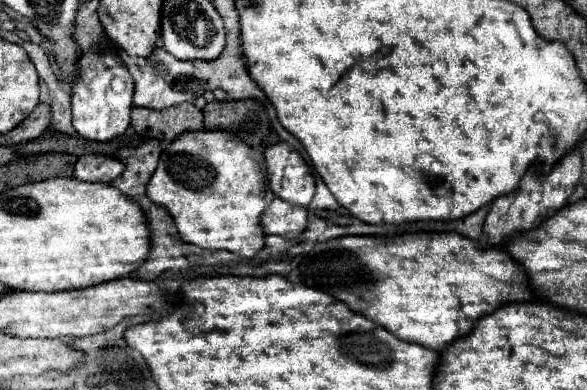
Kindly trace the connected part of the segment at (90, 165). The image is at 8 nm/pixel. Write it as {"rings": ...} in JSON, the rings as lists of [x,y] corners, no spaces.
{"rings":[[[81,156],[75,164],[73,176],[85,182],[109,184],[123,172],[123,164],[111,156]]]}

